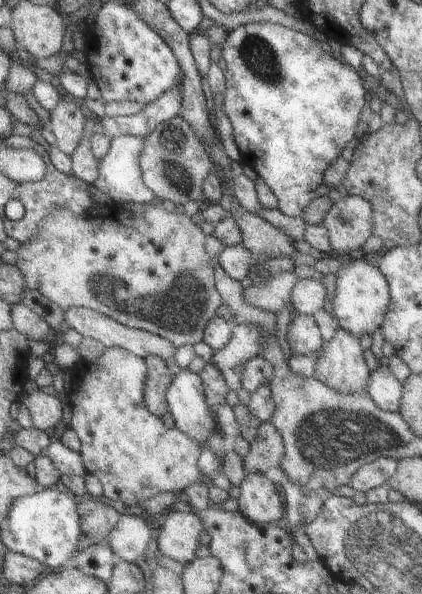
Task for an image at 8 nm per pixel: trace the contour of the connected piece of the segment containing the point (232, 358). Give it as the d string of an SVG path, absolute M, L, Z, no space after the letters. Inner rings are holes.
M250 324L235 325L228 343L213 352L213 357L209 361L222 372L229 390L236 390L240 386L243 364L246 360L257 356L265 338L263 327Z

